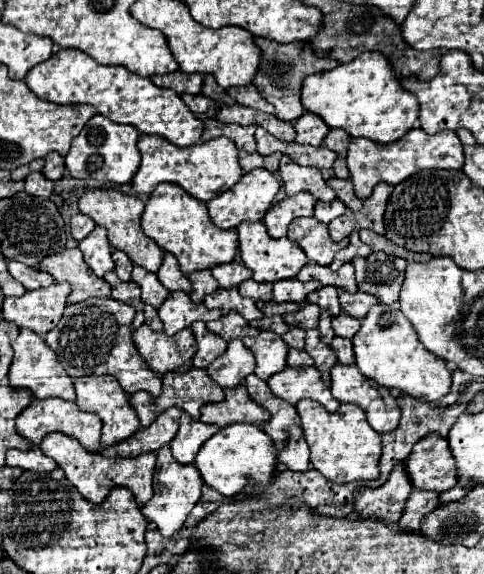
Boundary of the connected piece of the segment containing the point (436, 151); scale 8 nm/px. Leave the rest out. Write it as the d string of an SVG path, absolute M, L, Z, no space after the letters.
M410 129L400 141L388 145L380 145L370 139L352 139L346 161L350 169L350 179L354 183L354 191L364 201L372 195L374 185L382 181L388 185L398 185L406 177L422 169L462 169L464 151L456 133L436 133L430 137L428 133L422 133L422 129Z

